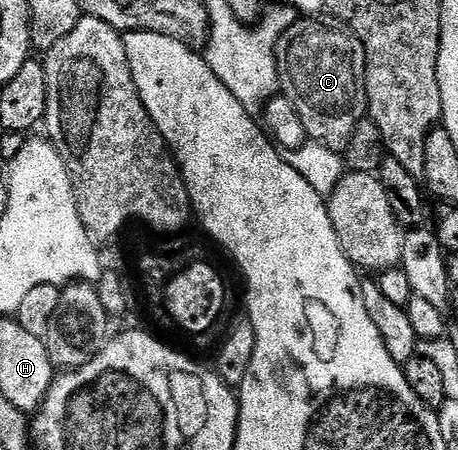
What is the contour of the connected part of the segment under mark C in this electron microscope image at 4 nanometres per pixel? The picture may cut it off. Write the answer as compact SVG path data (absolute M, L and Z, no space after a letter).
M302 16L292 24L292 28L288 28L284 32L284 36L280 36L276 57L278 60L278 85L281 93L288 100L292 100L292 108L296 108L296 113L304 124L307 139L324 144L324 148L332 148L339 152L345 151L348 140L352 140L352 132L356 128L356 124L360 124L360 120L367 117L368 114L366 109L366 53L360 44L360 40L343 22L339 22L333 16Z

